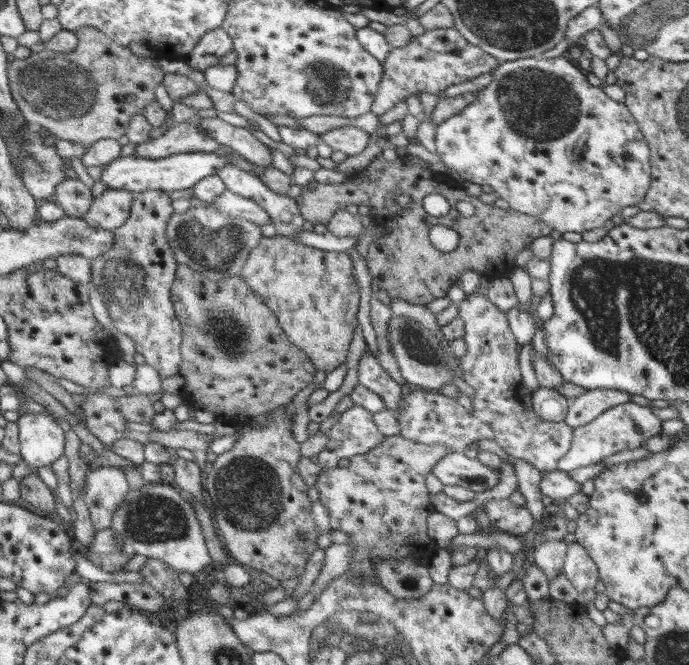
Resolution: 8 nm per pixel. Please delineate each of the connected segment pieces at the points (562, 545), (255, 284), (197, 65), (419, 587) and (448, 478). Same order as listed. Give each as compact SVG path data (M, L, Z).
M544 541L532 552L534 564L544 572L548 582L552 582L558 574L563 574L564 557L567 544L564 541Z
M286 236L262 237L260 243L248 253L239 277L272 310L288 340L306 354L317 370L328 373L345 364L354 328L358 325L360 296L360 285L354 276L354 263L348 253L320 250Z
M222 26L205 32L186 62L194 70L204 71L210 66L220 65L220 59L233 51L232 38Z
M390 558L388 562L386 560L374 560L374 571L376 571L376 578L380 586L388 590L392 596L400 599L422 598L424 594L428 594L432 590L432 585L435 583L431 579L425 563L421 560L414 562L412 558L398 561Z
M449 452L432 468L431 474L443 486L459 486L473 490L482 496L500 482L500 472L470 459L463 453Z

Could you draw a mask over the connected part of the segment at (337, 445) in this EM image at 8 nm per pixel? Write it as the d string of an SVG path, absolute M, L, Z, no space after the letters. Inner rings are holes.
M360 404L340 414L338 422L326 433L328 443L318 454L318 466L321 470L337 468L340 459L350 459L369 452L384 440L376 429L373 413Z

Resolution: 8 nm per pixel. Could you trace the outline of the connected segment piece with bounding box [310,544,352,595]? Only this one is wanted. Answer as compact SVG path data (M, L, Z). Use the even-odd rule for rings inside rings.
M347 544L332 545L326 551L324 551L324 565L318 573L318 577L314 579L314 585L310 587L310 590L314 594L318 595L332 579L338 578L338 576L345 574L350 565L350 549Z

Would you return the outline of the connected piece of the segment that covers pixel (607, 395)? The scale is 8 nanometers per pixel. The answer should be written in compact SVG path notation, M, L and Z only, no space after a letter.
M588 389L570 401L566 419L572 429L589 424L608 408L632 401L632 395L613 389Z

